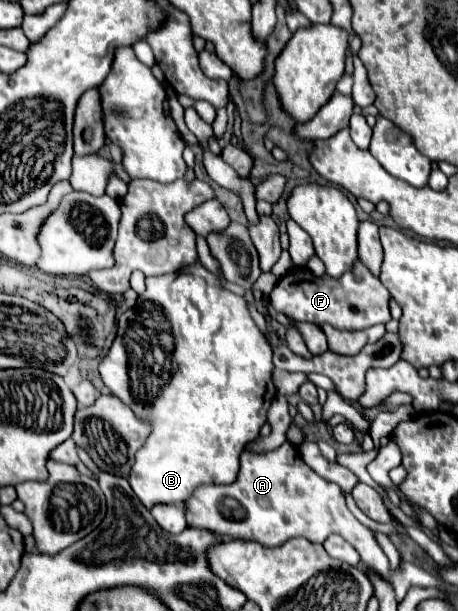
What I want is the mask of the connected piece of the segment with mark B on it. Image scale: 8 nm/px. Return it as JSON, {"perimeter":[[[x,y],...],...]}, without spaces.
{"perimeter":[[[196,261],[188,269],[182,269],[182,271],[176,271],[176,273],[168,273],[168,275],[160,275],[160,277],[146,277],[146,291],[138,297],[134,309],[130,309],[124,315],[120,315],[116,339],[114,339],[112,347],[108,349],[106,357],[98,365],[100,377],[102,377],[104,385],[112,391],[112,395],[116,395],[132,411],[136,411],[136,415],[152,421],[154,429],[152,429],[150,437],[146,439],[146,443],[142,445],[142,449],[136,453],[136,463],[134,463],[132,473],[128,477],[134,493],[138,495],[138,499],[142,501],[142,505],[146,509],[152,509],[158,503],[168,503],[168,505],[182,503],[200,485],[210,485],[210,483],[228,485],[228,483],[236,481],[238,457],[240,457],[242,449],[250,441],[254,441],[256,435],[260,435],[260,429],[266,423],[268,407],[272,405],[272,399],[276,397],[276,389],[272,385],[272,369],[274,369],[274,365],[272,365],[272,347],[266,343],[266,339],[260,335],[256,323],[252,321],[250,311],[246,307],[246,299],[236,295],[236,293],[232,293],[232,291],[228,291],[228,289],[224,289],[222,281],[218,279],[218,275],[210,273],[208,269],[204,269]]]}

